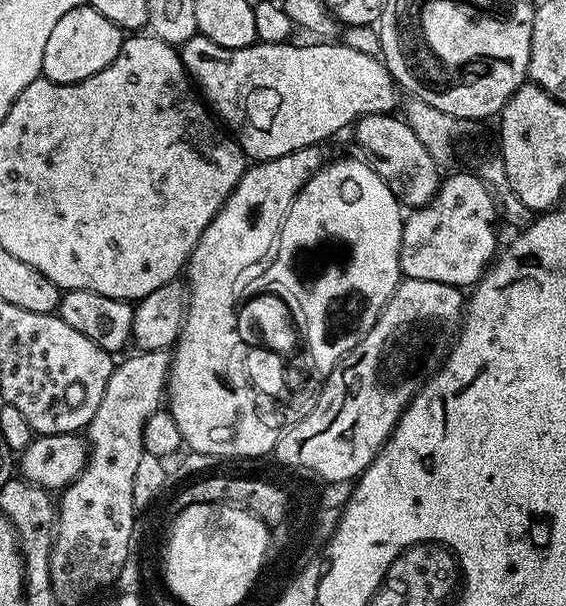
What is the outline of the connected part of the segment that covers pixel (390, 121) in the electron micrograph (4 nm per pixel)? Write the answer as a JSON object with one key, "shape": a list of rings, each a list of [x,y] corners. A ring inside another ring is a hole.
{"shape":[[[375,113],[365,117],[357,117],[354,122],[356,129],[356,145],[367,155],[366,160],[379,177],[390,187],[396,200],[404,207],[419,207],[426,205],[440,189],[442,172],[437,158],[422,147],[422,139],[414,135],[407,120],[392,113]]]}

